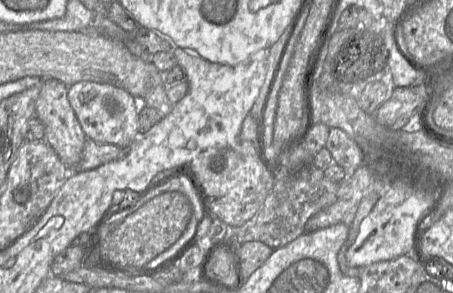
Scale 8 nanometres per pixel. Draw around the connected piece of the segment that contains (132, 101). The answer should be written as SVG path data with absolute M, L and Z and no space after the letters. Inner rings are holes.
M81 81L68 87L68 100L88 139L127 149L138 137L139 101L126 90L111 84Z

